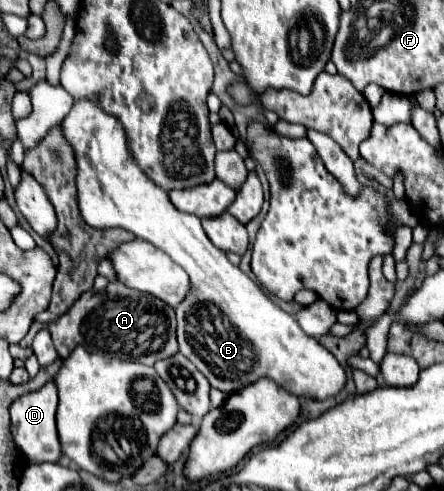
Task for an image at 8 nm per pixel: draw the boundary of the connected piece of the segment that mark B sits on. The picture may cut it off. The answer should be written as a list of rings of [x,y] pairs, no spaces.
[[[77,100],[71,112],[61,122],[65,138],[73,144],[77,154],[77,190],[79,190],[79,208],[85,222],[93,228],[125,228],[133,232],[137,238],[151,242],[155,248],[163,250],[173,262],[177,262],[191,280],[193,294],[189,294],[177,308],[177,340],[179,352],[189,358],[195,368],[203,372],[203,376],[211,382],[213,388],[219,388],[227,394],[233,394],[261,378],[275,380],[283,390],[295,396],[307,396],[313,400],[325,400],[337,396],[347,382],[343,366],[337,358],[321,346],[313,336],[307,336],[297,320],[283,312],[273,300],[261,290],[261,286],[251,280],[239,266],[231,264],[223,250],[215,248],[207,238],[201,220],[197,216],[189,216],[179,212],[165,190],[161,190],[151,178],[147,178],[135,160],[129,154],[123,126],[117,118],[105,114],[97,104],[89,100]]]

